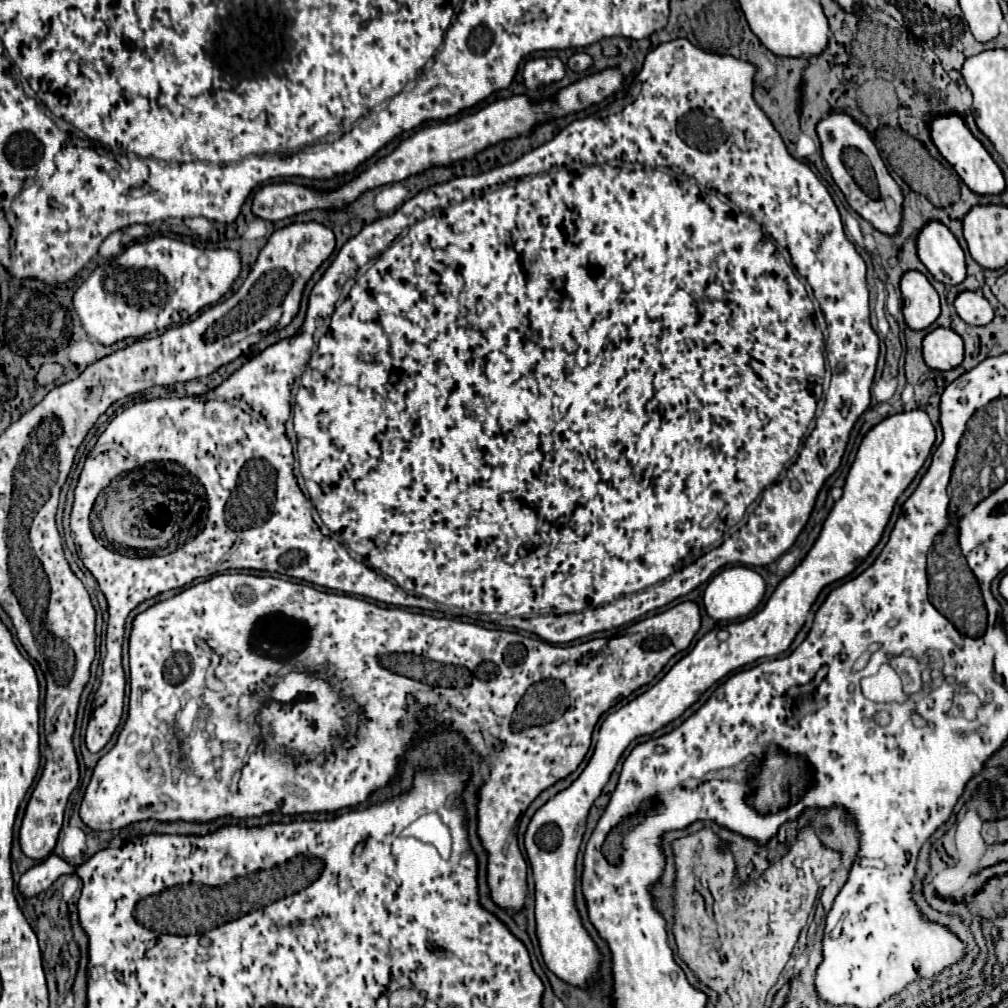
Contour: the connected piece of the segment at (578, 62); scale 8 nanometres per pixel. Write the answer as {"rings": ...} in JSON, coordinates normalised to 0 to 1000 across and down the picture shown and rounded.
{"rings":[[[571,52],[563,58],[563,67],[569,71],[579,71],[581,67],[585,67],[585,63],[587,63],[587,58],[581,52]]]}

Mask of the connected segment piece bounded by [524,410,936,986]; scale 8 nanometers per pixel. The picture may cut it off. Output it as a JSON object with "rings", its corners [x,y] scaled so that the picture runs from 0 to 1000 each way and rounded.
{"rings":[[[917,407],[891,409],[865,423],[853,438],[849,454],[839,472],[837,490],[825,502],[813,532],[798,556],[780,573],[776,573],[758,603],[746,613],[722,619],[720,635],[712,633],[712,625],[704,625],[661,667],[657,675],[645,681],[637,690],[631,690],[619,698],[615,704],[603,708],[595,718],[589,748],[577,768],[562,784],[556,784],[550,792],[532,804],[520,827],[522,847],[532,873],[532,929],[544,962],[550,964],[556,972],[567,978],[581,978],[581,974],[587,972],[589,964],[593,962],[597,950],[591,937],[579,923],[575,907],[569,899],[569,859],[581,823],[583,804],[601,780],[617,746],[629,732],[647,728],[679,708],[679,704],[687,700],[694,688],[698,688],[708,677],[726,665],[750,657],[752,653],[778,647],[786,639],[792,625],[798,621],[800,609],[815,583],[841,571],[873,538],[891,492],[901,484],[901,480],[915,464],[927,437],[929,429]]]}

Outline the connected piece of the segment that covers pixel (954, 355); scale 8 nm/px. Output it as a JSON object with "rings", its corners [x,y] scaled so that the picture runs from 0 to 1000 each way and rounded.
{"rings":[[[929,325],[917,333],[915,339],[917,357],[927,367],[948,365],[956,355],[956,343],[952,333],[942,325]]]}

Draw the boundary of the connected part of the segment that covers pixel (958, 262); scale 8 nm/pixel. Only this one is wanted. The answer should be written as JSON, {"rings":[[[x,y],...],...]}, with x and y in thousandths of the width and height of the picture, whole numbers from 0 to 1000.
{"rings":[[[931,218],[917,222],[909,234],[909,246],[913,260],[929,278],[937,280],[938,284],[952,282],[956,278],[956,250],[940,224],[933,222]]]}

